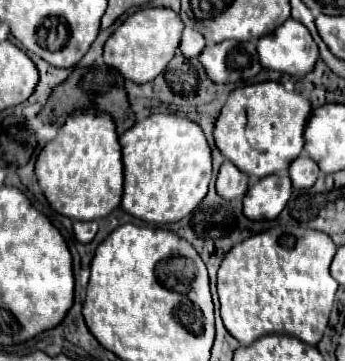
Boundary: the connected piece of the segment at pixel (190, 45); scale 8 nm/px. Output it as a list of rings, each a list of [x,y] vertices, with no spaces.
[[[186,28],[186,30],[182,32],[182,40],[180,40],[178,50],[180,50],[186,58],[196,58],[196,56],[202,52],[204,44],[206,44],[206,40],[204,40],[204,36],[202,36],[200,32]]]

